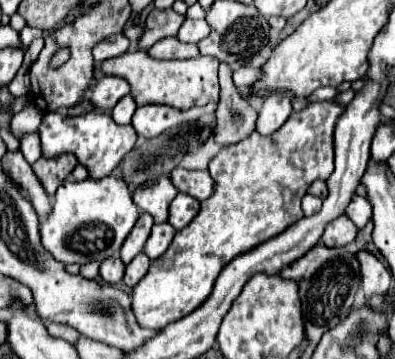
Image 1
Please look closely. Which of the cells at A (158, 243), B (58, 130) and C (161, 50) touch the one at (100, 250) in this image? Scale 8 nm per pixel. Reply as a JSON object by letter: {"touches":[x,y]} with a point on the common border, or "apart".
{"A":"apart","B":{"touches":[99,178]},"C":"apart"}

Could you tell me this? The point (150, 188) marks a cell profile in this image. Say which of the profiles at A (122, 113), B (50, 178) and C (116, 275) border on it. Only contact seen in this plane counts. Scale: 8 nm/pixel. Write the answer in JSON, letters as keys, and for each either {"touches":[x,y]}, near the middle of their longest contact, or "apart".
{"A":"apart","B":"apart","C":"apart"}

